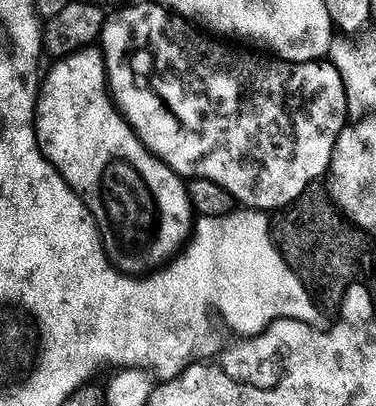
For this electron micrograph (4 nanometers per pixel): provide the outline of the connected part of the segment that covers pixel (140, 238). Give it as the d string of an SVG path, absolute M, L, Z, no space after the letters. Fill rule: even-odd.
M99 48L84 49L73 57L57 60L53 65L56 66L52 74L43 78L36 102L36 142L40 145L40 152L88 206L100 228L104 250L121 273L147 275L169 264L187 246L194 232L194 214L185 182L179 173L145 147L124 114L117 109L108 87L104 54ZM116 127L122 133L128 133L128 141L120 141L120 135L114 133Z

